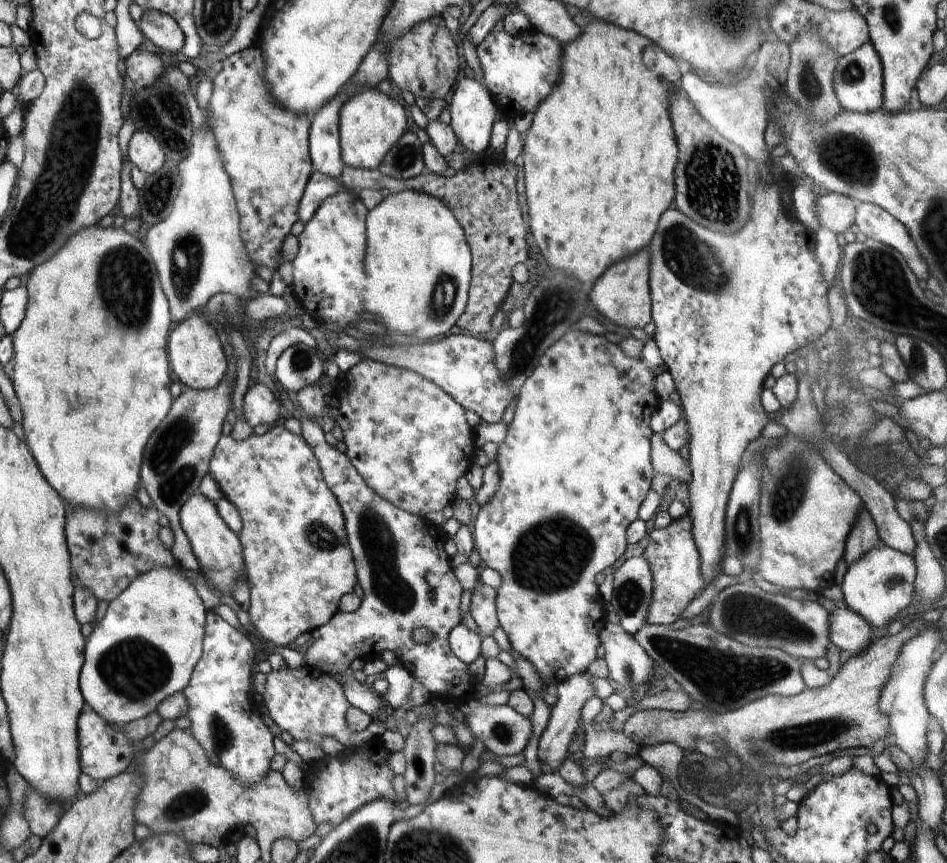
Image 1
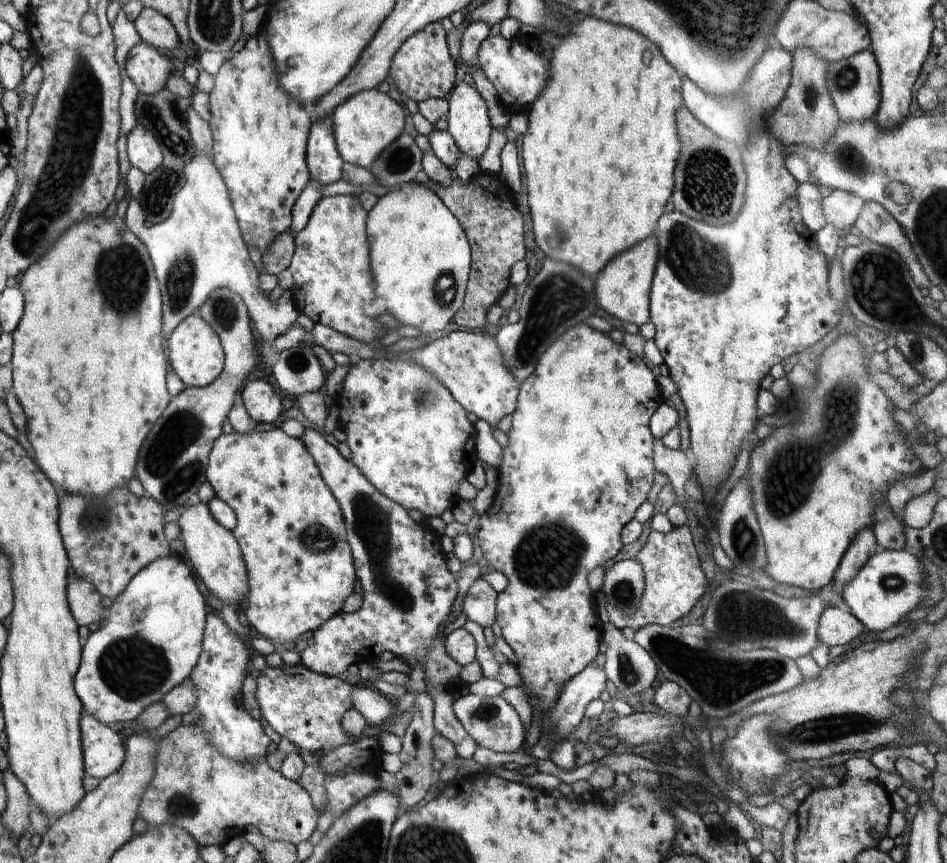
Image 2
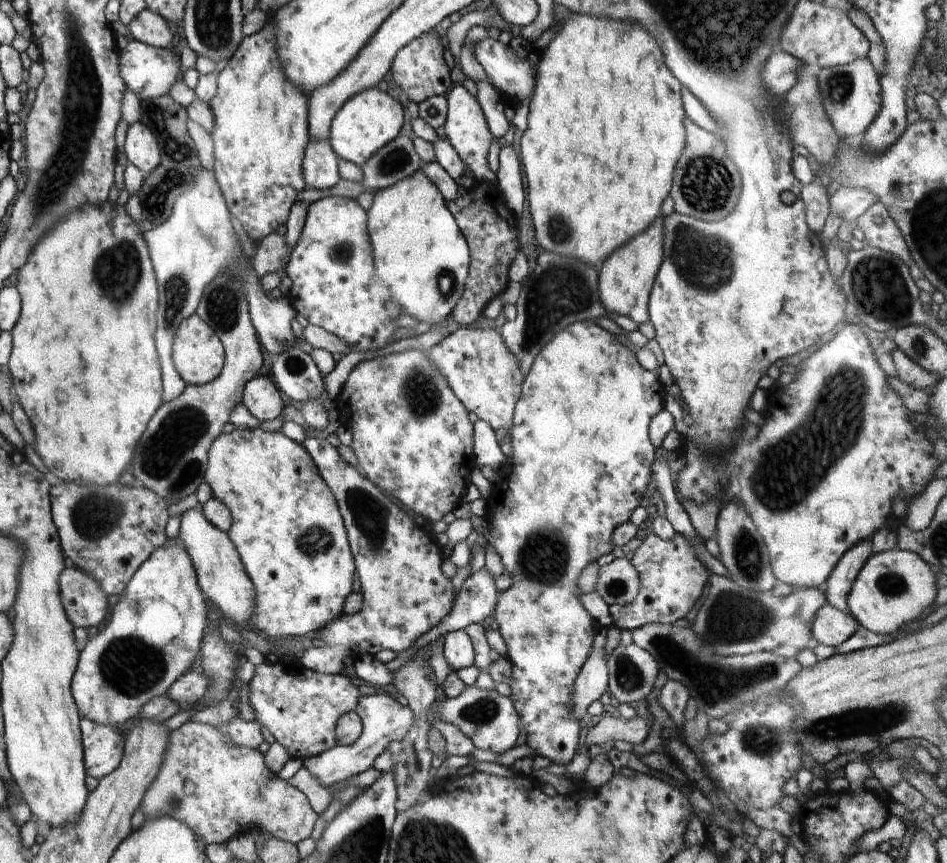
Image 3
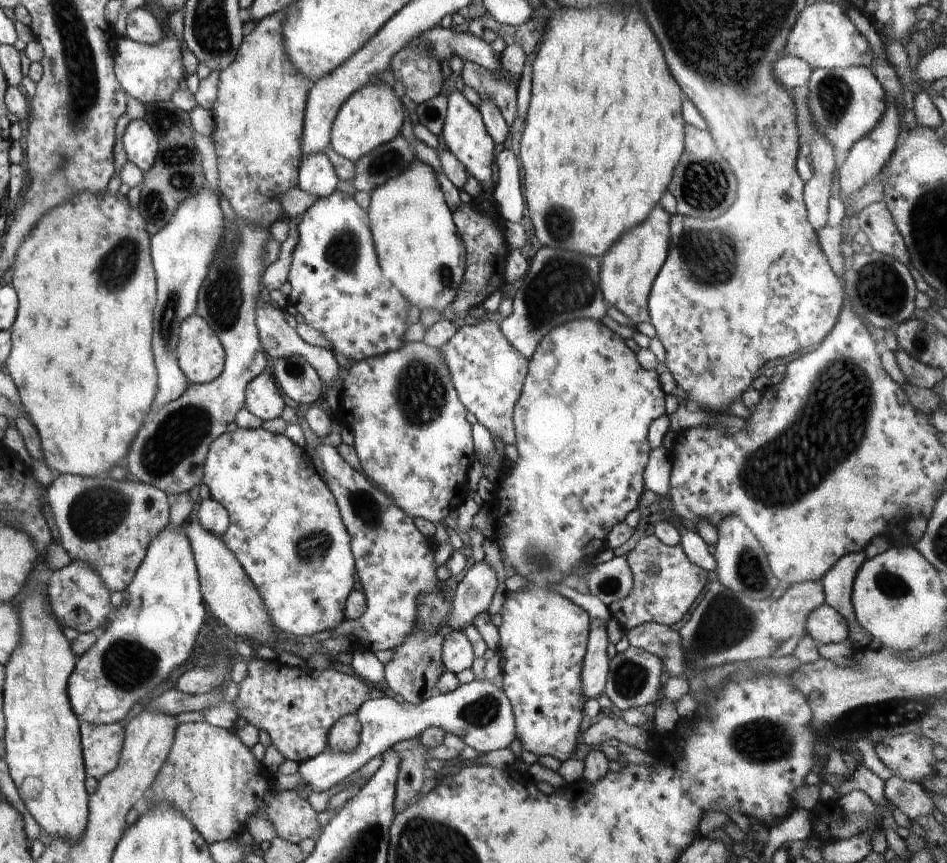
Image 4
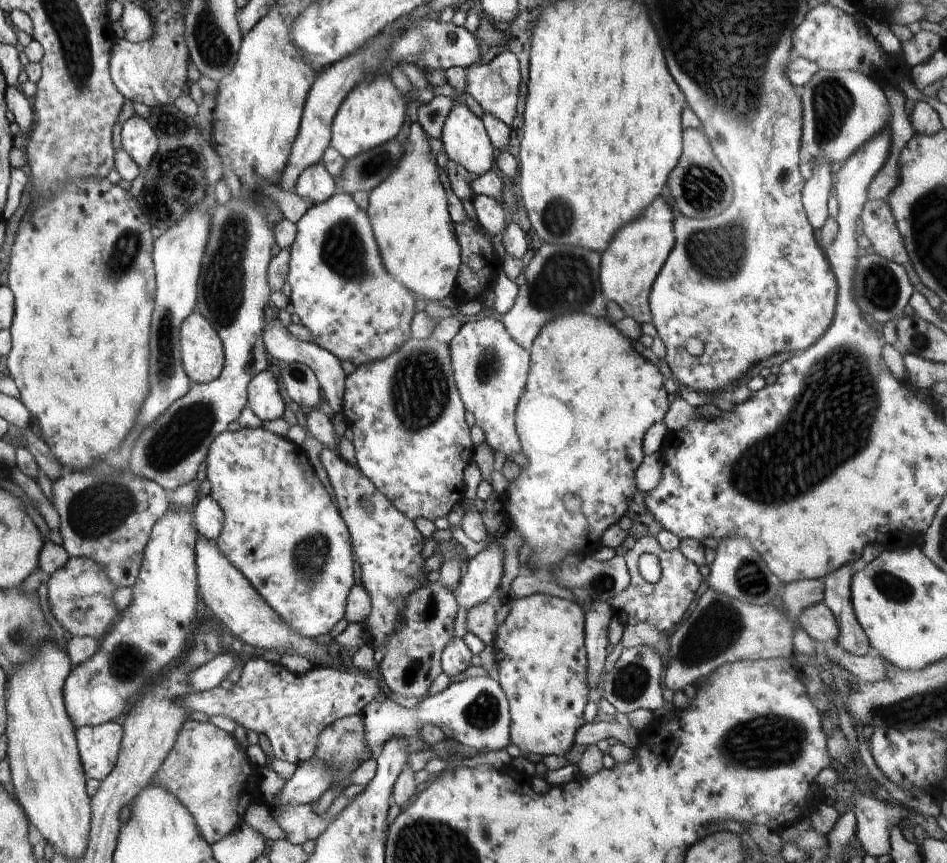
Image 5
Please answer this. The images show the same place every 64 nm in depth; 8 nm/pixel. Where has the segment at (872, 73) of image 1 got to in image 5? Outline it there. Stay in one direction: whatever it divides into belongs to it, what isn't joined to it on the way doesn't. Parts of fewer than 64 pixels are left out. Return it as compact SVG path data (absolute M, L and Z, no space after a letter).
M820 69L801 88L799 95L803 104L802 146L810 152L808 159L822 157L830 164L844 164L866 142L882 133L891 119L891 108L879 82L858 71L830 71Z

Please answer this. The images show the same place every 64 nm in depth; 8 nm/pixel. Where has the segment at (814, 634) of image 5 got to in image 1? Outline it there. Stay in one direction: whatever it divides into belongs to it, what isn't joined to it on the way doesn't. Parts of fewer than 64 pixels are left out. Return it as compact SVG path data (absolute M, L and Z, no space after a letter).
M848 606L831 609L828 624L829 642L840 650L846 650L853 657L867 649L871 626Z

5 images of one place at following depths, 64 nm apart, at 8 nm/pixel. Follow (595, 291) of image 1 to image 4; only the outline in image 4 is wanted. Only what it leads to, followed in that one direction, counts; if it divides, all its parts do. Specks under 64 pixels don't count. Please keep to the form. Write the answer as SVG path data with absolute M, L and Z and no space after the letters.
M660 204L654 206L640 224L627 230L600 258L599 281L604 300L625 314L633 325L650 323L647 302L654 279L668 256L670 221L670 213Z

